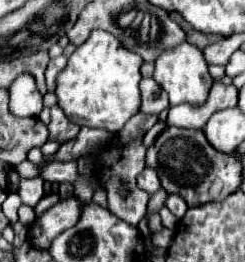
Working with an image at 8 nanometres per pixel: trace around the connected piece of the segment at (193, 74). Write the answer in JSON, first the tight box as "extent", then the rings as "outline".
{"extent":[154,43,214,105],"outline":[[[184,43],[184,45],[178,45],[176,49],[168,49],[168,53],[162,53],[154,65],[156,65],[154,79],[168,93],[170,105],[180,105],[180,103],[204,105],[206,103],[214,79],[208,73],[208,63],[204,59],[204,53],[196,45]]]}

